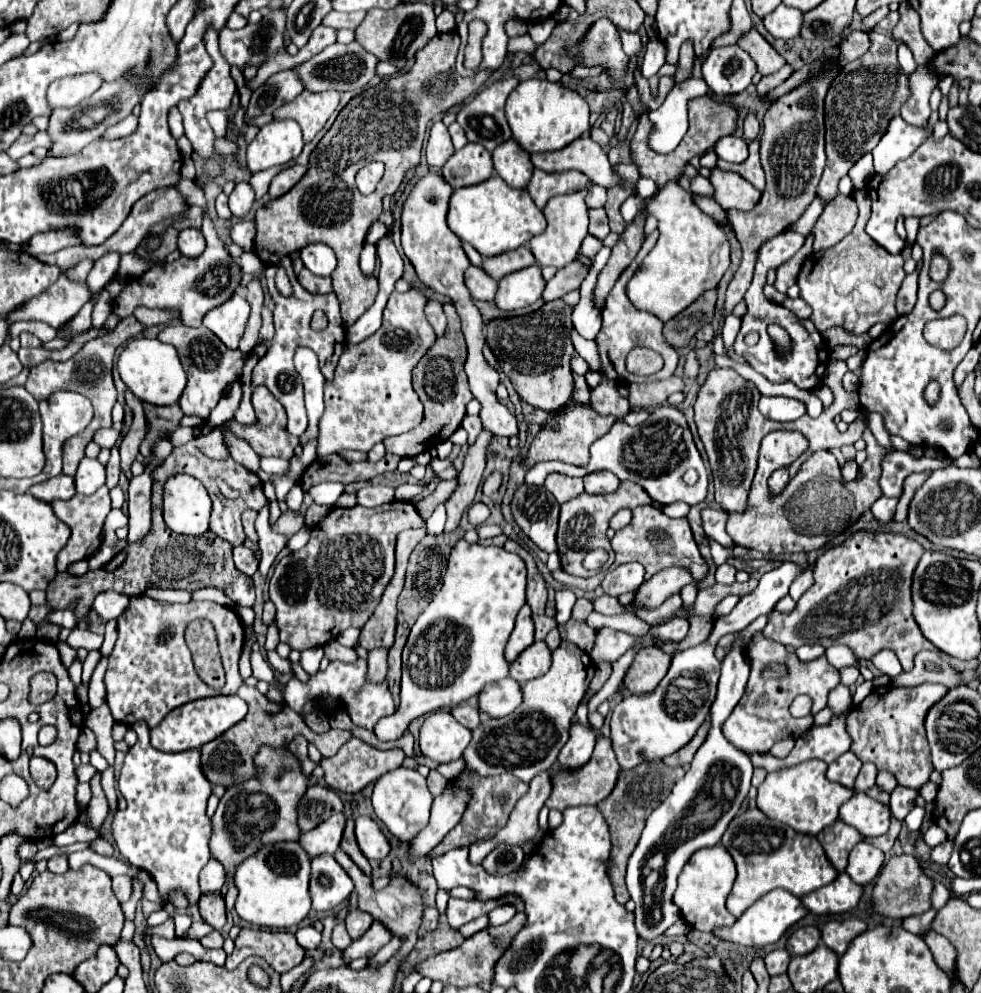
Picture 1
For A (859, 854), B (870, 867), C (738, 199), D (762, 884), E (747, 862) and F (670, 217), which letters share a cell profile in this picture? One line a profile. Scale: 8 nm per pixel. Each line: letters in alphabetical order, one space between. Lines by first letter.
A B
C
D E
F

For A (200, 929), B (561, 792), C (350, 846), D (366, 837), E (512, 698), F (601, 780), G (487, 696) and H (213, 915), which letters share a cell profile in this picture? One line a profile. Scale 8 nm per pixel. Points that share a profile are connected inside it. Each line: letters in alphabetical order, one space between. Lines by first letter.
A
B F
C
D
E G
H

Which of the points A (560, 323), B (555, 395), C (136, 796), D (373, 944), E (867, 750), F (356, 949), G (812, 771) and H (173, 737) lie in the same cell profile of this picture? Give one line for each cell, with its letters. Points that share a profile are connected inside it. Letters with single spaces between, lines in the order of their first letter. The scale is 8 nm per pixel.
A B
C
D F
E
G
H

